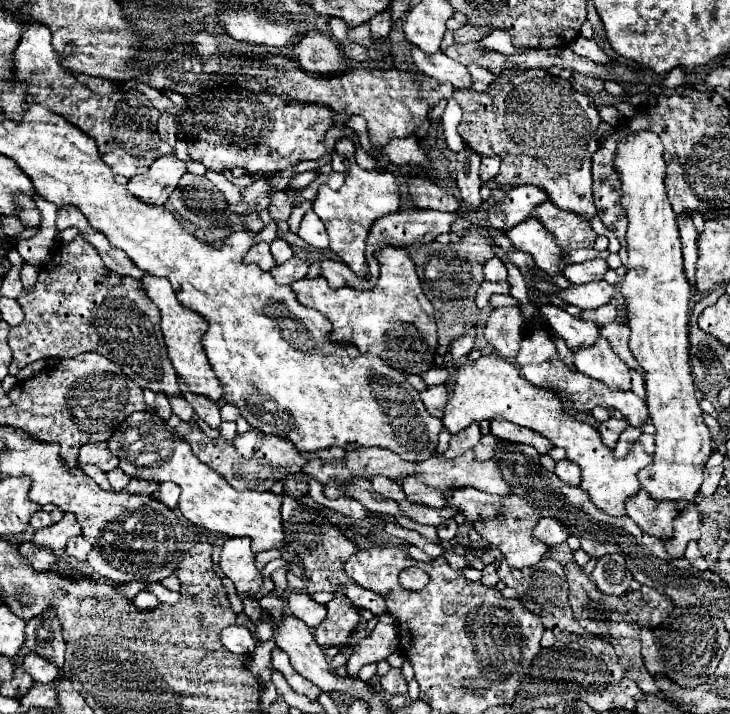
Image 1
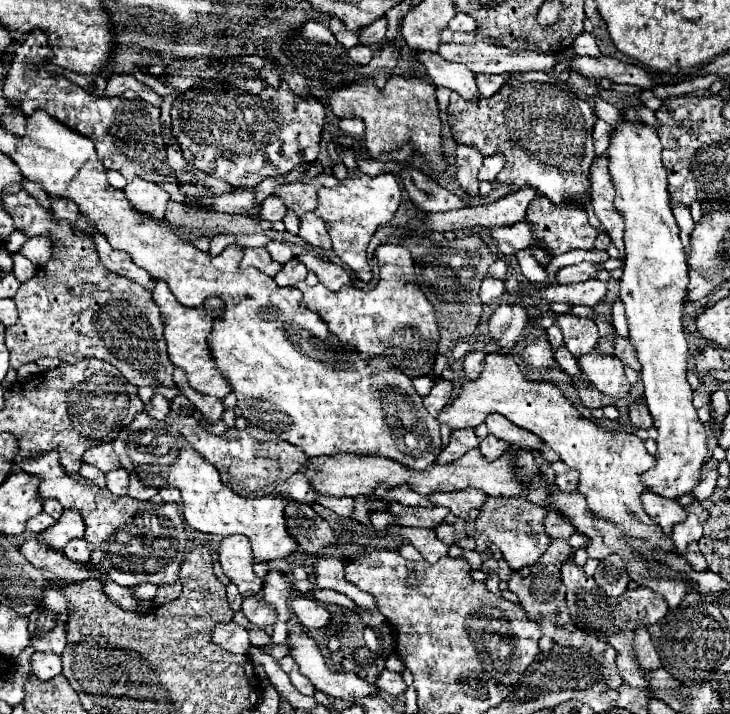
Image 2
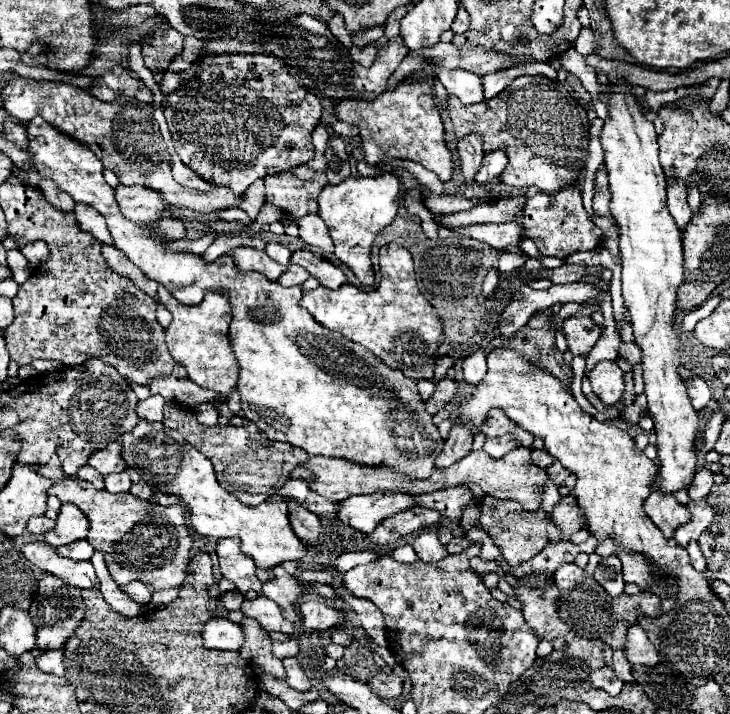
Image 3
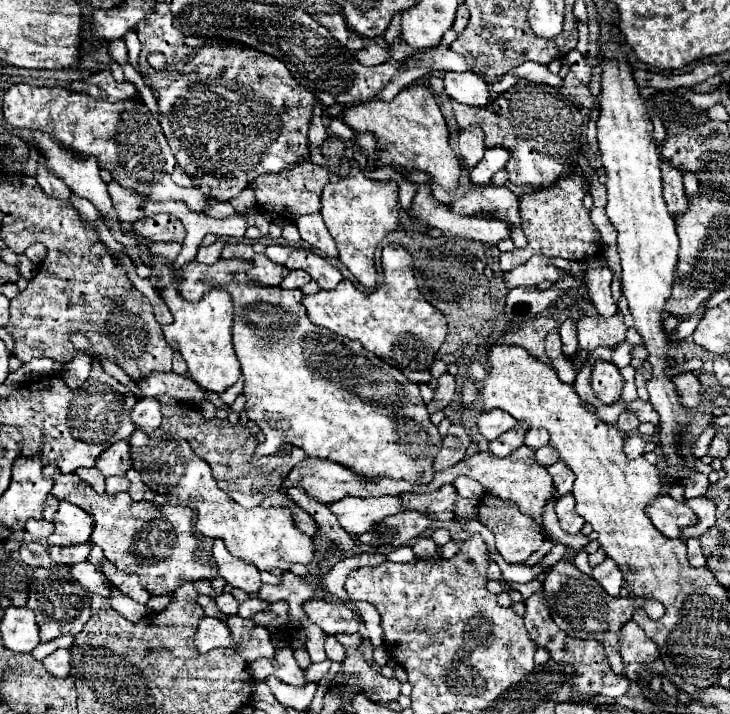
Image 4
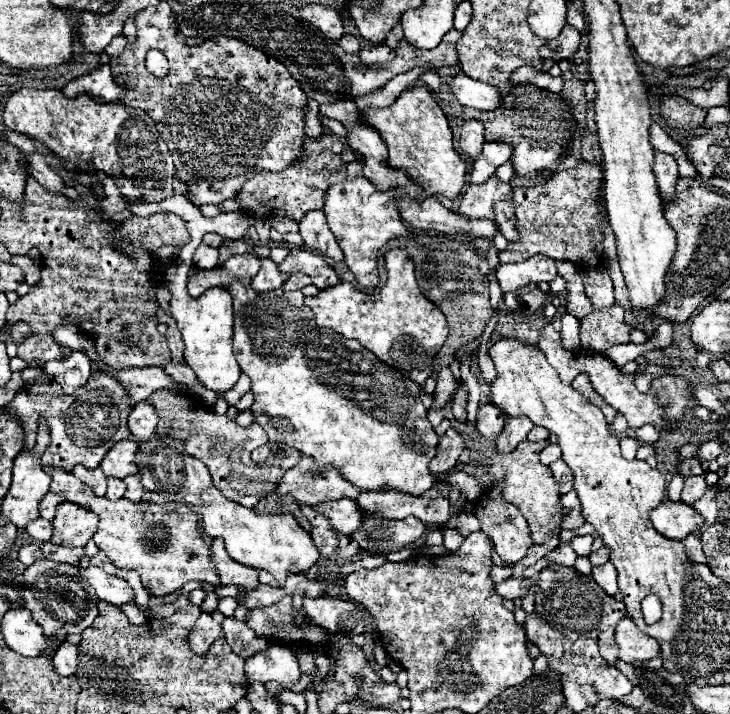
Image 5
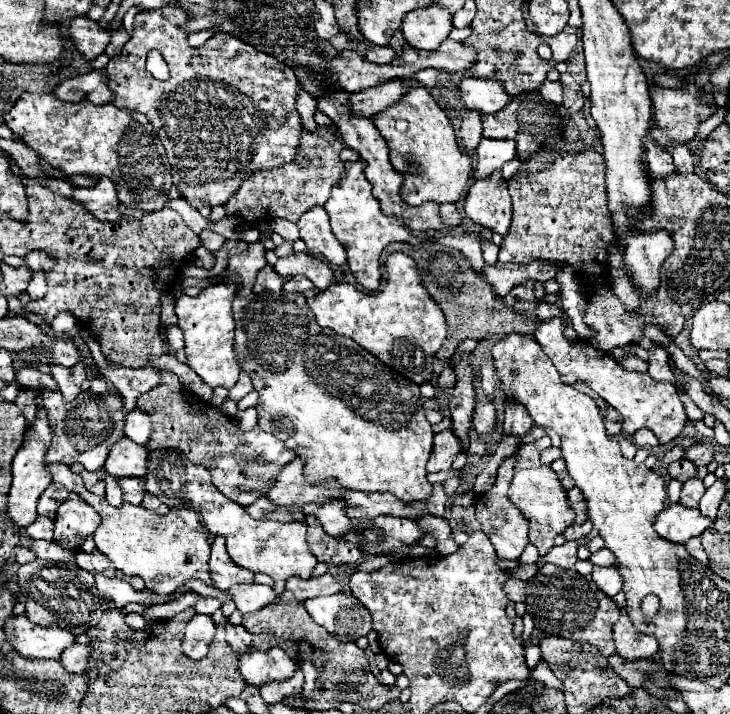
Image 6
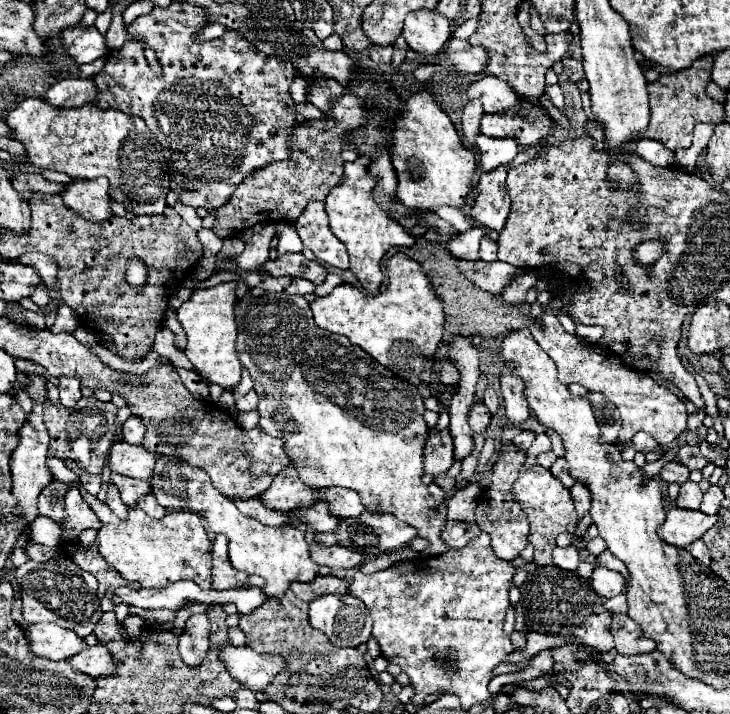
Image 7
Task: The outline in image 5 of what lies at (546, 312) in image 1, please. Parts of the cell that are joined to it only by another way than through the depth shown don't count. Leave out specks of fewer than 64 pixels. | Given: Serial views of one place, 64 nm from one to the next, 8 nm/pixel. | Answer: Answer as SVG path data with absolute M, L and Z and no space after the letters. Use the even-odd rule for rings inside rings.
M616 302L612 308L592 308L592 312L580 322L582 348L606 352L616 344L630 342L634 326L624 322L624 310Z

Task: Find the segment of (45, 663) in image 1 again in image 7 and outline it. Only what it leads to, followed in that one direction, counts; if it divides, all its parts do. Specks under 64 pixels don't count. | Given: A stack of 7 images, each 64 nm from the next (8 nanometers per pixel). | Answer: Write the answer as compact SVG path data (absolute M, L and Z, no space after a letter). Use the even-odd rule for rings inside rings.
M96 644L96 646L88 646L86 650L82 650L80 654L68 658L68 662L88 674L90 678L100 678L100 676L110 676L114 674L114 662L112 662L112 656L108 652L106 646L102 644Z

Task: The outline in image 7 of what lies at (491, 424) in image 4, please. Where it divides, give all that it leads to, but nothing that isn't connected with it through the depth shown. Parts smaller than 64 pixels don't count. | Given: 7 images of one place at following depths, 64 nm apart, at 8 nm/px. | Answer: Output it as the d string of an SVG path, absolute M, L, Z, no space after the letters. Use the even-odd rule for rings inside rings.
M476 402L472 408L470 408L470 414L468 414L468 422L470 422L470 428L474 432L484 432L490 424L490 412L488 408L482 404L482 402Z

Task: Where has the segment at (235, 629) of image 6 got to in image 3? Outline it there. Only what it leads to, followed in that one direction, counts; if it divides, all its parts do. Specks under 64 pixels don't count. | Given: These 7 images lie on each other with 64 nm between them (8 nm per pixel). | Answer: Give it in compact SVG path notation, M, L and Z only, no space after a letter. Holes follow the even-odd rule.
M242 618L240 626L244 628L244 644L240 646L240 656L246 660L250 658L252 664L262 666L266 672L282 680L284 668L282 662L272 654L272 640L268 632L262 630L262 626L252 618Z

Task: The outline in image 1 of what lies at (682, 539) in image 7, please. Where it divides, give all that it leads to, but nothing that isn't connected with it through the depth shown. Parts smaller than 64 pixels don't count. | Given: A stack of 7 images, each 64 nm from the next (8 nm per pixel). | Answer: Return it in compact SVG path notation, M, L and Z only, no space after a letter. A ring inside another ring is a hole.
M640 490L632 500L626 500L626 514L650 536L670 538L672 520L680 514L672 500L652 500L648 492Z

